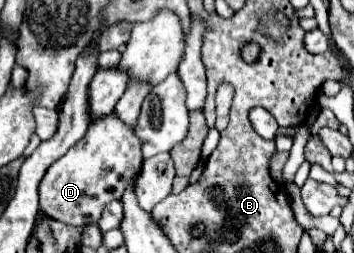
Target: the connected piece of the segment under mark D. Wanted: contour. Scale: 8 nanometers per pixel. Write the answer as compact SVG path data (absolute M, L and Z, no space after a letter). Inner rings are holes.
M110 113L110 117L94 121L82 141L70 147L64 157L48 167L40 183L40 209L50 219L62 221L66 225L82 227L96 223L110 201L122 199L126 185L130 185L140 169L142 143L138 137L134 137L132 129L126 129L126 125L122 125L122 121Z

